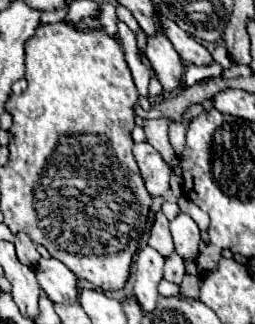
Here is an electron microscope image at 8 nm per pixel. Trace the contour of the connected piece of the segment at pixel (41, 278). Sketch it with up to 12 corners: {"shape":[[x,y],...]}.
{"shape":[[56,258],[34,266],[52,302],[78,300],[78,278]]}

